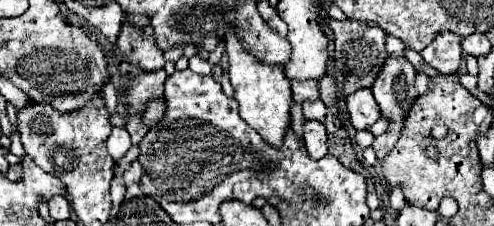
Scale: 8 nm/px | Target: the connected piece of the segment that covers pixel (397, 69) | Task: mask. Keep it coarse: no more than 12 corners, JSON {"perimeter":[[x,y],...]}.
{"perimeter":[[389,56],[371,86],[389,130],[373,142],[379,160],[393,150],[413,100],[415,68]]}

